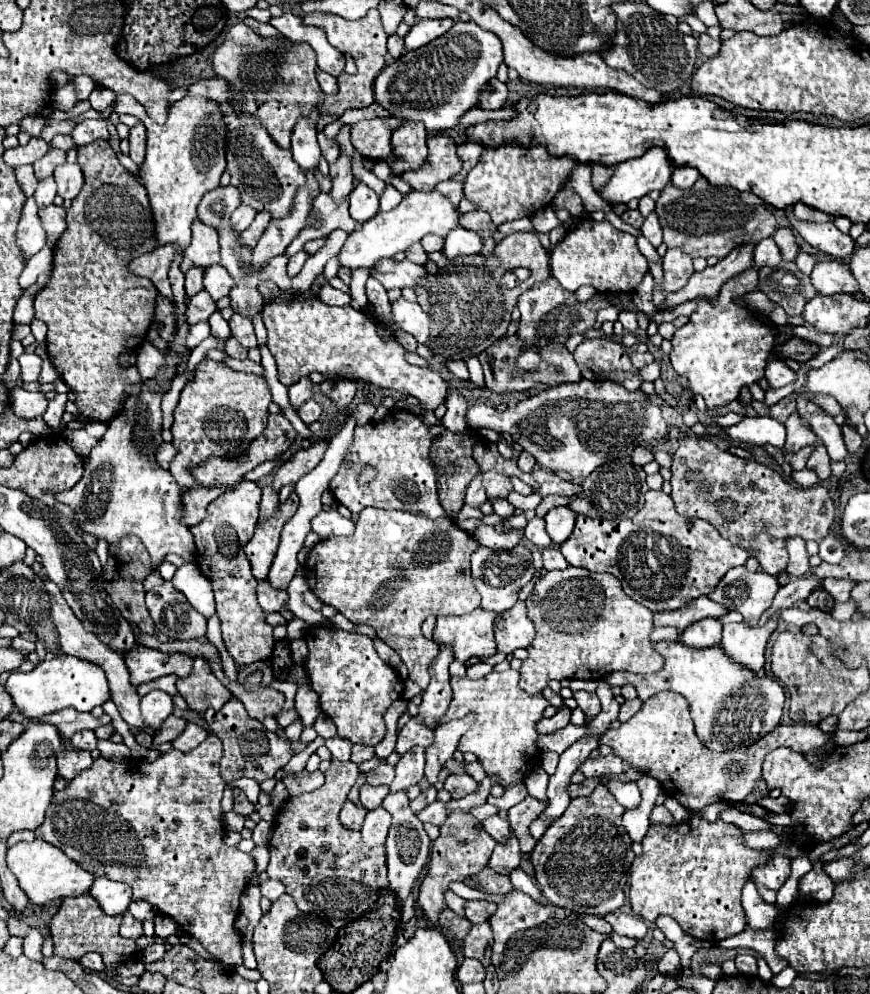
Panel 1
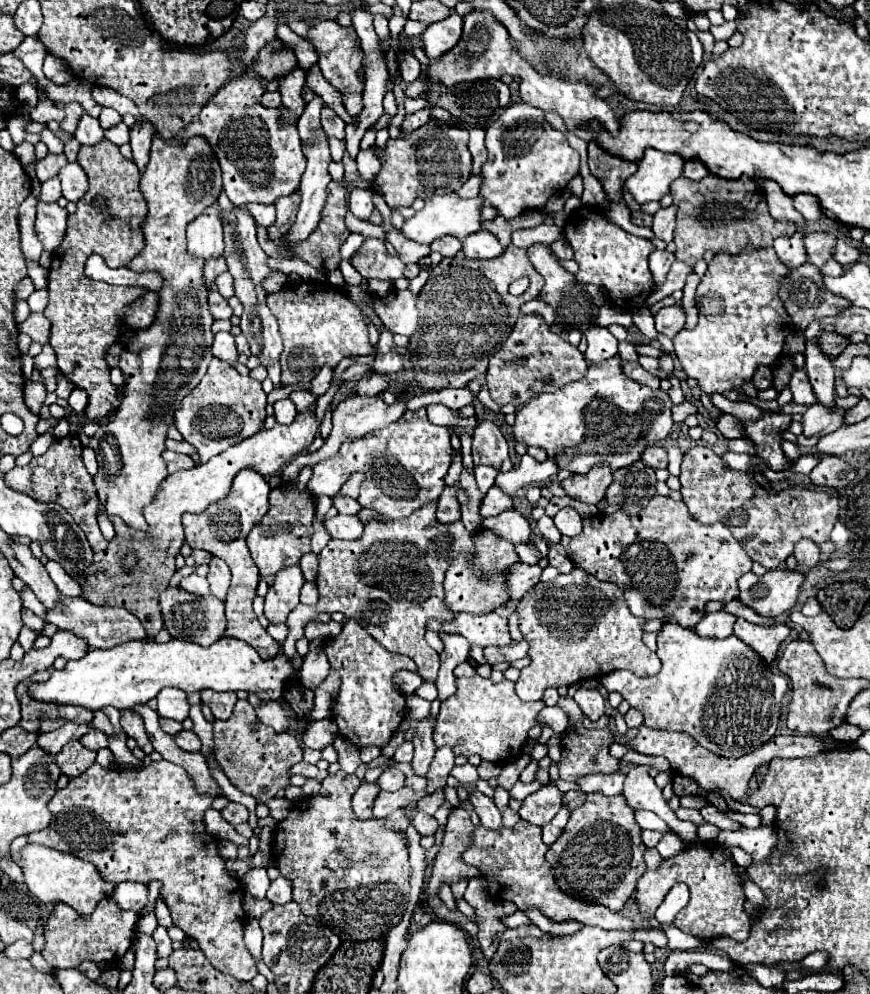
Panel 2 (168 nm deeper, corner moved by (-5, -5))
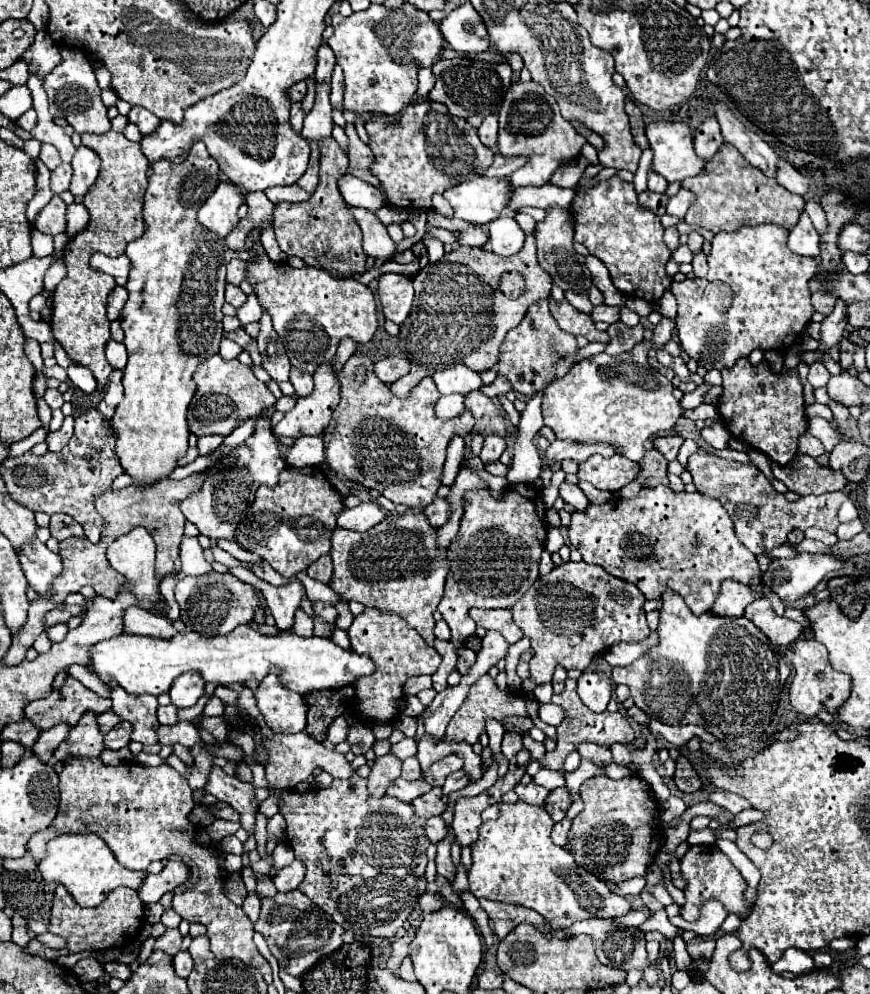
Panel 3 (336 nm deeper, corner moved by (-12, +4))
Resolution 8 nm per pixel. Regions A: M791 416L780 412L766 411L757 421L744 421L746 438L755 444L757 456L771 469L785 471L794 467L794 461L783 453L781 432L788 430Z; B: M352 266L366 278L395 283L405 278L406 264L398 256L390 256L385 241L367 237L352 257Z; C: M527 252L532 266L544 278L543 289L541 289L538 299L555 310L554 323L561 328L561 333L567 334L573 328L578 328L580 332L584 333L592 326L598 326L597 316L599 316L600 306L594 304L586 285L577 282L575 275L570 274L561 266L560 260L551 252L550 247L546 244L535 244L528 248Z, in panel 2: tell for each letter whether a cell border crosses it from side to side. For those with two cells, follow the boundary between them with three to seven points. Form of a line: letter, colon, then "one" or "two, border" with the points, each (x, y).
A: one
B: one
C: one

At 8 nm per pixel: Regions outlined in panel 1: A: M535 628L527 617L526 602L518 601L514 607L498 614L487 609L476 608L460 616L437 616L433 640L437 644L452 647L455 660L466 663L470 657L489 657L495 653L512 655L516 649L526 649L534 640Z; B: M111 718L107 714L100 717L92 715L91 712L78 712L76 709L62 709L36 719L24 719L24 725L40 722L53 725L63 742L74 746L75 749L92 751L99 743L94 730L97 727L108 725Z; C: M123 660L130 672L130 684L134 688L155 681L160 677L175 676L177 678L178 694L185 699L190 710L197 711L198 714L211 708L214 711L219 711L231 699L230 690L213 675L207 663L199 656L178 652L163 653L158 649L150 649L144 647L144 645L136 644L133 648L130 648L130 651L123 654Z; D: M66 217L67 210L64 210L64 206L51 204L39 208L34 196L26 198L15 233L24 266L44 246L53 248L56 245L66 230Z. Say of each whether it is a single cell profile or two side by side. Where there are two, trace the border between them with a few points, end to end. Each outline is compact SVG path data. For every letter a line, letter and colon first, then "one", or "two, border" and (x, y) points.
A: two, border (499, 614), (493, 623), (495, 648), (497, 650)
B: two, border (93, 730), (80, 730), (68, 742)
C: two, border (197, 657), (192, 663), (192, 671), (187, 676), (177, 678)
D: two, border (39, 208), (37, 210), (37, 217), (45, 232), (46, 245)

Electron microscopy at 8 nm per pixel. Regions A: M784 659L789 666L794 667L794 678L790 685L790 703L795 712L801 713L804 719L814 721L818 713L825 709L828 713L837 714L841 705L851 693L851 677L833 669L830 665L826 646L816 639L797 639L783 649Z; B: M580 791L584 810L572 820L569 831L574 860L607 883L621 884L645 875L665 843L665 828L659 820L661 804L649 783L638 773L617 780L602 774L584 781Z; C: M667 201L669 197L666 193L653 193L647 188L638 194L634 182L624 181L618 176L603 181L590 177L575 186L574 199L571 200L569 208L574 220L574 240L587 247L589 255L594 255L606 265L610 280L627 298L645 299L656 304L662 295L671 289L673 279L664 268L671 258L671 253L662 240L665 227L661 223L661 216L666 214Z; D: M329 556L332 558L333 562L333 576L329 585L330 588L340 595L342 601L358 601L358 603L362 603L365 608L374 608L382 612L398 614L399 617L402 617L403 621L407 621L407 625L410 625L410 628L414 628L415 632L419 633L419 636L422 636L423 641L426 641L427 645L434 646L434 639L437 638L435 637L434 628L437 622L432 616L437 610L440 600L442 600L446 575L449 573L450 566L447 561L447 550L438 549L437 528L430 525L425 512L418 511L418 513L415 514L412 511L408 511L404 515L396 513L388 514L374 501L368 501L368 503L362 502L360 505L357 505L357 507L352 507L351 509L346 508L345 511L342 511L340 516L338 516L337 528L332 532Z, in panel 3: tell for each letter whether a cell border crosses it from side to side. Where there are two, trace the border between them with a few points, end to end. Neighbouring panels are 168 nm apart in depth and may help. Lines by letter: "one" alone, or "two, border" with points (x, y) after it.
A: one
B: one
C: two, border (639, 194), (637, 201), (660, 216)
D: two, border (388, 514), (381, 522), (374, 524), (364, 531), (337, 527)

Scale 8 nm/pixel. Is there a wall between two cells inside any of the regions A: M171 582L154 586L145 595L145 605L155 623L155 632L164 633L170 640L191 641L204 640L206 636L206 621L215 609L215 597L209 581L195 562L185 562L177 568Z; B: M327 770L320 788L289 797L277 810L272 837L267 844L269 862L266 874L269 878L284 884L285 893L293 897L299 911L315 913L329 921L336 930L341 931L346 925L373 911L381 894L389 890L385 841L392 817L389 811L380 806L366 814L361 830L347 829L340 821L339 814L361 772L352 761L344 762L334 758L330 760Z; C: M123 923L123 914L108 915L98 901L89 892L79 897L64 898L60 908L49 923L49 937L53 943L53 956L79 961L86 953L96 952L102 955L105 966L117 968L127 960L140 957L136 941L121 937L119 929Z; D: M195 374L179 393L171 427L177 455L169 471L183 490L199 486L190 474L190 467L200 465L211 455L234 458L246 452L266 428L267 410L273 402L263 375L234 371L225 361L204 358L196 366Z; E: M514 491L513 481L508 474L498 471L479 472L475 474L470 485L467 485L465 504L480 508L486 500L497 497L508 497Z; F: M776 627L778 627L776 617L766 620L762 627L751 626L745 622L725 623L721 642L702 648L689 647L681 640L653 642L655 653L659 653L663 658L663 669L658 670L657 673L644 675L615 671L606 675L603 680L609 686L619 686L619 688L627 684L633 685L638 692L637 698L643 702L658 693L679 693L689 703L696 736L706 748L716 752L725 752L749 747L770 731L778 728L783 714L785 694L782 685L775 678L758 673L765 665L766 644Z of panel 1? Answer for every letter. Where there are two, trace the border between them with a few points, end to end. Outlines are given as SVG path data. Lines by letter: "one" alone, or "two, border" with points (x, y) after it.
A: two, border (172, 582), (185, 598), (206, 618)
B: two, border (361, 830), (361, 839), (368, 847), (384, 846)
C: one
D: one
E: two, border (483, 472), (481, 482), (488, 499)
F: two, border (721, 642), (721, 646), (730, 657), (757, 673)

